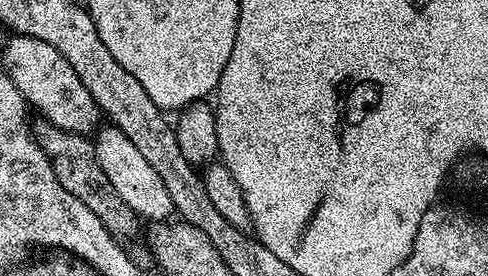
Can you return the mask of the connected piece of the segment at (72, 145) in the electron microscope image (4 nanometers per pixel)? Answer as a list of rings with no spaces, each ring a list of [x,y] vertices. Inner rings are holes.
[[[39,121],[39,124],[36,122],[33,134],[37,145],[41,145],[45,157],[53,165],[53,173],[57,173],[57,181],[61,181],[65,190],[73,193],[73,197],[77,197],[81,205],[86,205],[101,220],[101,225],[109,229],[114,239],[127,245],[130,244],[130,239],[135,239],[138,235],[140,238],[139,216],[133,209],[129,209],[129,205],[125,205],[125,201],[121,201],[121,193],[117,193],[117,189],[109,185],[109,177],[105,177],[105,169],[101,169],[97,161],[94,142],[88,136],[66,132],[65,129],[57,128],[46,121]]]

